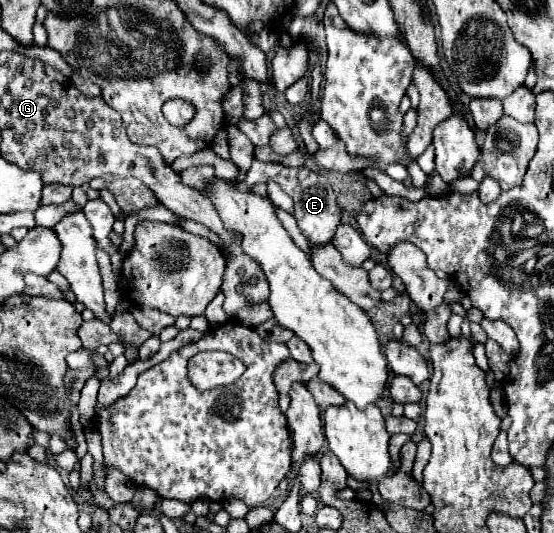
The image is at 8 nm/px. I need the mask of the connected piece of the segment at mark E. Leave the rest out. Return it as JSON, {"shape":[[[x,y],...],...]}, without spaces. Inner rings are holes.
{"shape":[[[254,161],[248,177],[244,183],[238,183],[240,189],[250,191],[250,185],[254,183],[266,183],[266,181],[274,181],[282,187],[282,191],[286,191],[292,199],[294,199],[294,217],[298,221],[298,227],[302,229],[304,237],[310,243],[330,243],[336,227],[340,223],[340,207],[336,203],[336,193],[328,181],[328,177],[324,173],[318,171],[308,171],[304,167],[284,167],[280,163],[262,163],[262,161]]]}

